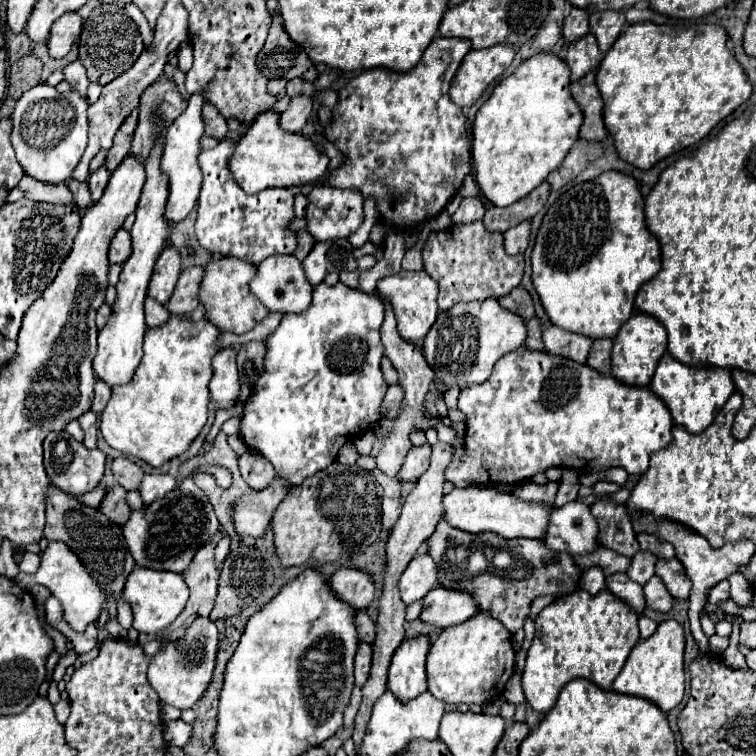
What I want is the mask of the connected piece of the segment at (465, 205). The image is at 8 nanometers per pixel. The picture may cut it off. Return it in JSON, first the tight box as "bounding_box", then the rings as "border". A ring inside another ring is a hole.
{"bounding_box":[452,198,484,224],"border":[[[464,198],[462,204],[458,206],[456,214],[452,216],[454,224],[472,224],[476,220],[482,220],[484,216],[484,204],[480,198]]]}

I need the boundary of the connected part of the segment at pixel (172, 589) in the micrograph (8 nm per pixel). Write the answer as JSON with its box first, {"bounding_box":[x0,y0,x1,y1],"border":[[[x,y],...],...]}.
{"bounding_box":[122,566,188,634],"border":[[[135,566],[124,584],[122,598],[132,608],[132,614],[134,614],[132,626],[138,632],[156,634],[156,632],[164,630],[170,622],[174,622],[176,616],[184,610],[184,606],[188,602],[188,588],[184,584],[184,578],[176,576],[176,572],[156,572],[150,568]]]}

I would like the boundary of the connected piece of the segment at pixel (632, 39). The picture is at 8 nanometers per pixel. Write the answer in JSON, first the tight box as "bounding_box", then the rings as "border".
{"bounding_box":[596,22,752,170],"border":[[[640,22],[626,26],[616,44],[604,54],[596,72],[596,86],[604,100],[602,116],[606,130],[614,138],[618,158],[640,170],[648,170],[662,158],[700,142],[720,120],[732,114],[752,94],[752,86],[742,66],[726,48],[724,28],[714,24],[674,28]]]}

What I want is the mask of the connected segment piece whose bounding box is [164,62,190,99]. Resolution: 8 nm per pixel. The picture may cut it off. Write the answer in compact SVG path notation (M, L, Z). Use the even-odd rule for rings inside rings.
M167 62L166 66L164 67L164 74L166 74L170 78L170 80L175 83L177 89L184 98L190 98L190 94L186 92L184 84L185 74L178 67L174 67L169 62Z

